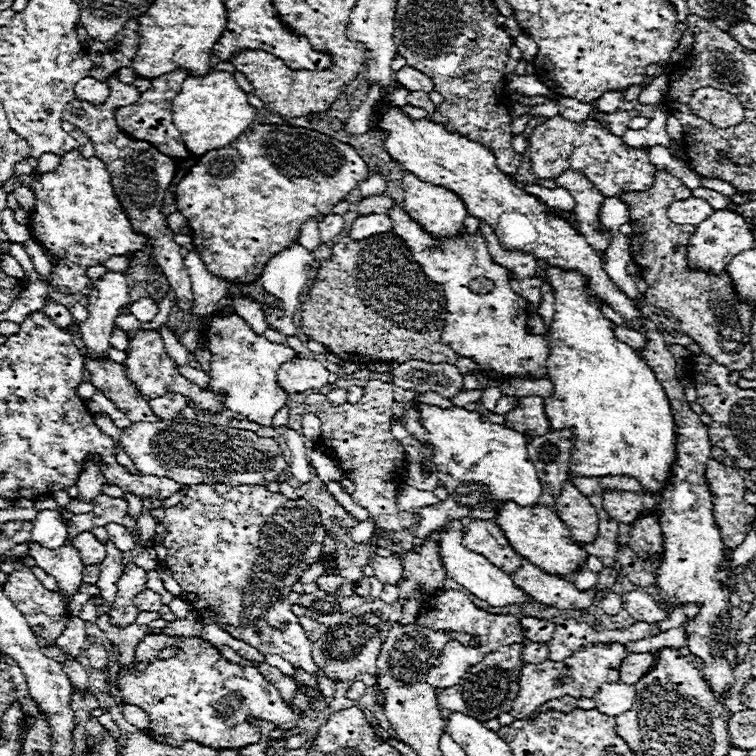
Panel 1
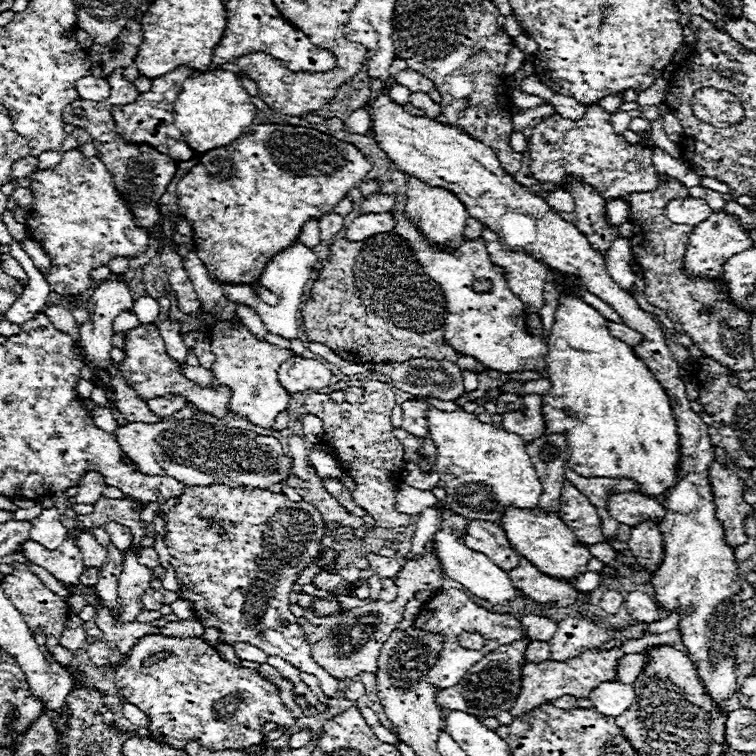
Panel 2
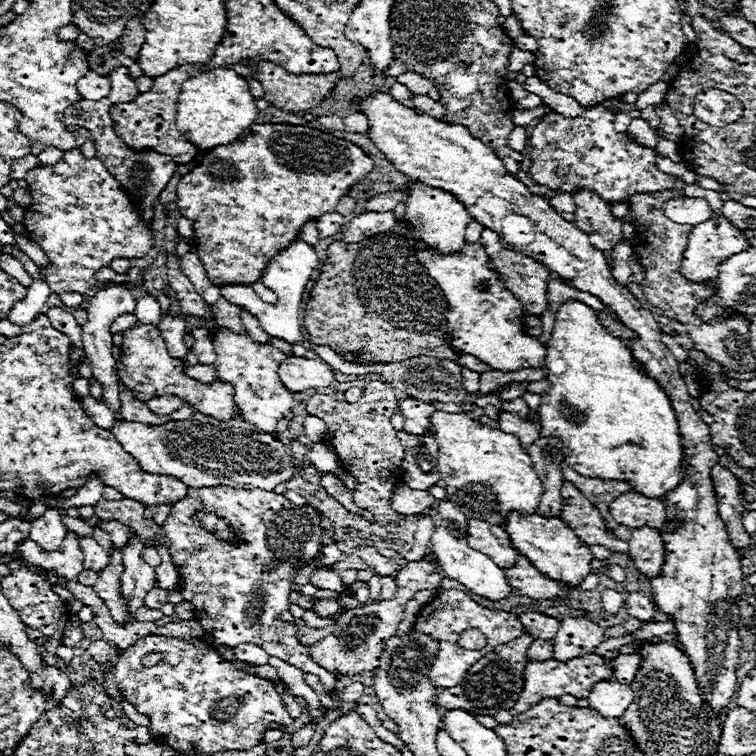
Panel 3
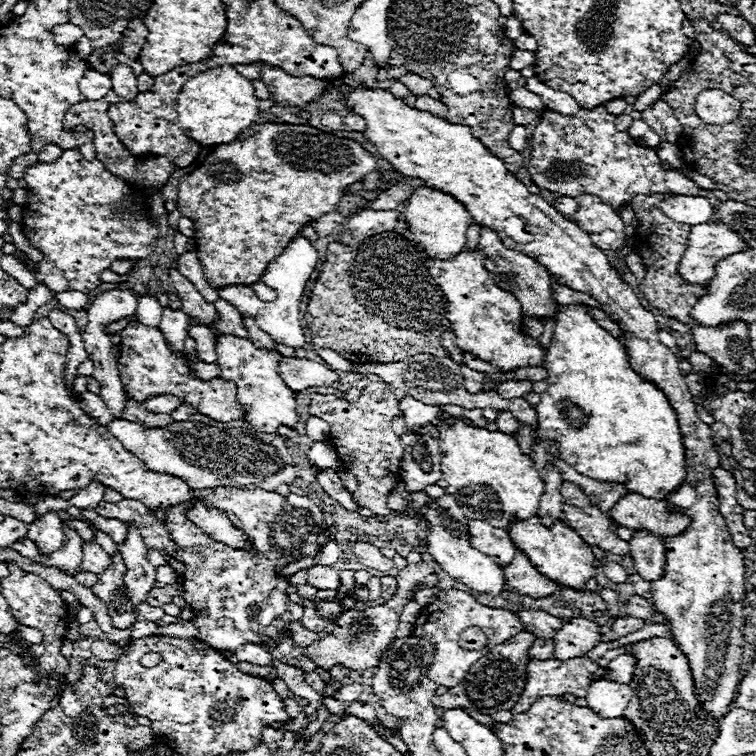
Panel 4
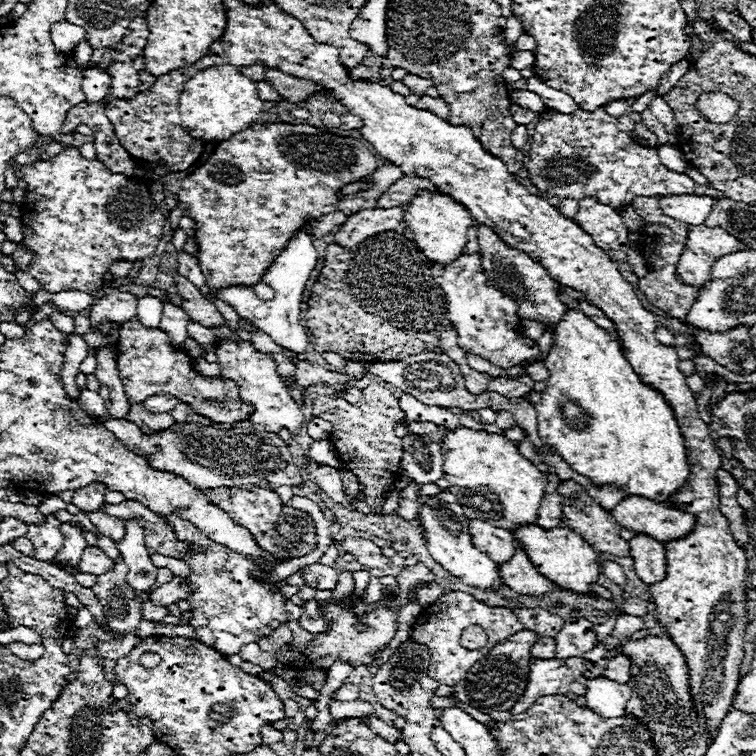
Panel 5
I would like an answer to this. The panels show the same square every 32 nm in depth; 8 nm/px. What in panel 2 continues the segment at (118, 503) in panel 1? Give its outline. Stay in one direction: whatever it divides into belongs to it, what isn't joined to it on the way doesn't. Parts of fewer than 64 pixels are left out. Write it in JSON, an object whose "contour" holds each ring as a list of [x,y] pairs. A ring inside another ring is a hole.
{"contour":[[[100,498],[94,502],[94,512],[92,514],[86,514],[86,516],[76,516],[74,520],[82,526],[82,528],[98,528],[98,526],[104,526],[108,522],[120,522],[122,526],[128,526],[132,530],[132,536],[134,540],[138,542],[142,536],[144,536],[144,530],[140,528],[140,518],[138,518],[140,510],[138,512],[132,512],[130,508],[130,500],[126,498]]]}

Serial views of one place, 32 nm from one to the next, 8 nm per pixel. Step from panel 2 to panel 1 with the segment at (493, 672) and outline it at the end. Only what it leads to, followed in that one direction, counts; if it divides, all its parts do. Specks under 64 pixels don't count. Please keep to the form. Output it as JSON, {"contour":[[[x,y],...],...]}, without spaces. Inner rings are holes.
{"contour":[[[524,644],[502,646],[500,650],[484,656],[484,660],[478,662],[478,666],[472,666],[472,670],[468,670],[468,674],[464,674],[464,678],[460,680],[458,686],[452,686],[438,694],[438,704],[450,712],[470,714],[478,722],[486,722],[486,720],[496,718],[496,714],[508,712],[512,702],[516,700],[516,690],[518,690],[516,678],[518,678],[520,670],[524,668],[524,662],[520,658],[522,648],[524,648]]]}

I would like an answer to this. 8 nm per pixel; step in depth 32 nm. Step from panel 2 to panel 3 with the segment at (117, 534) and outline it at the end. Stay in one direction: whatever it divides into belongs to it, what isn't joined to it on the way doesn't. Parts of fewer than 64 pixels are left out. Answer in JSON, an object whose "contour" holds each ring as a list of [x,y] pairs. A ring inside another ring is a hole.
{"contour":[[[100,522],[98,528],[106,530],[110,534],[112,544],[116,548],[124,548],[128,544],[128,540],[130,540],[130,528],[124,526],[124,524],[120,524],[120,522]]]}

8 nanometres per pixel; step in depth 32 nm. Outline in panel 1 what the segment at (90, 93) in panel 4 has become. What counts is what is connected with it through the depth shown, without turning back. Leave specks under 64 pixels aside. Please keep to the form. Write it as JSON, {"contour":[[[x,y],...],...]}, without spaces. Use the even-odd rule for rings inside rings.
{"contour":[[[92,76],[82,78],[80,82],[76,82],[74,86],[76,98],[84,100],[84,102],[92,102],[92,104],[102,104],[108,98],[108,84],[106,82],[98,82]]]}

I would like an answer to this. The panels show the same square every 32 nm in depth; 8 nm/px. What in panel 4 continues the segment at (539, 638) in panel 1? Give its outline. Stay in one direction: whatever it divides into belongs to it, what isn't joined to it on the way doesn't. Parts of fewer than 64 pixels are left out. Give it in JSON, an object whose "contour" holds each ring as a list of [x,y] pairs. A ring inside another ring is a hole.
{"contour":[[[522,610],[518,612],[518,618],[524,624],[524,630],[536,634],[536,638],[554,638],[562,626],[560,618],[550,616],[542,610]]]}

